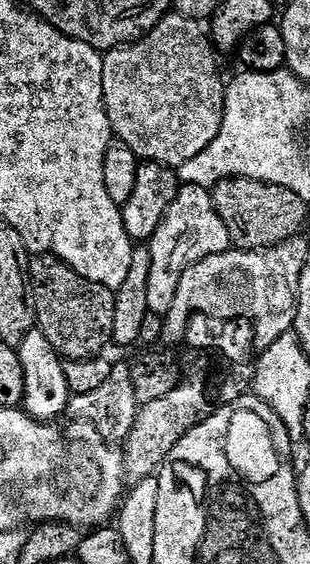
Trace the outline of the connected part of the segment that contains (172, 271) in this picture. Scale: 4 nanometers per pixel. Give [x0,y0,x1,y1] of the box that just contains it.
[148,185,208,316]

